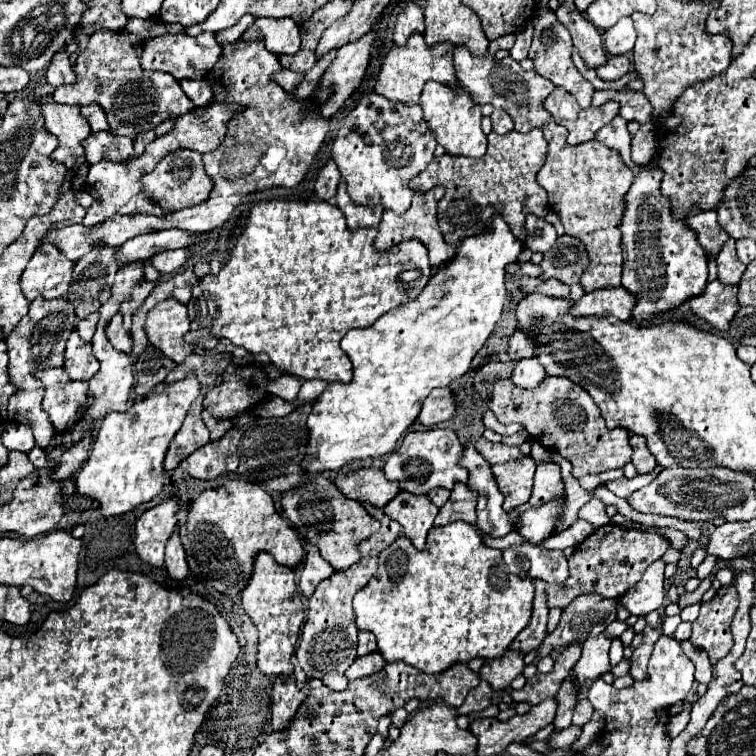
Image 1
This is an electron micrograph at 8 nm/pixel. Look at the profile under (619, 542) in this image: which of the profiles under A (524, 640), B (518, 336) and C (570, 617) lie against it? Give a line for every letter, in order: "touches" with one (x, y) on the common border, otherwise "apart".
A: touches (545, 597)
B: apart
C: touches (588, 593)

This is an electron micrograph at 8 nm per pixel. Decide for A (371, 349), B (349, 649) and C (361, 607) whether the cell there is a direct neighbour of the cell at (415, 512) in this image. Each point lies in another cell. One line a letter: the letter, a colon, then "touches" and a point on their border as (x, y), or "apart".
A: apart
B: touches (393, 519)
C: touches (414, 545)

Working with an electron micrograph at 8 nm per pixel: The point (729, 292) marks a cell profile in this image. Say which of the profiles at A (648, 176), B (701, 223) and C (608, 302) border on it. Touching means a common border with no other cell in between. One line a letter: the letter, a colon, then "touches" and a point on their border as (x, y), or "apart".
A: touches (699, 294)
B: apart
C: apart

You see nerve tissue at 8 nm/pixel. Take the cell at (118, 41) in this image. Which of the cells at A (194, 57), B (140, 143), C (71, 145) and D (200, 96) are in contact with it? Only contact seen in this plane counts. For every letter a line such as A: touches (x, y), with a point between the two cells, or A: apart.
A: touches (154, 70)
B: touches (153, 128)
C: touches (66, 104)
D: touches (186, 94)

